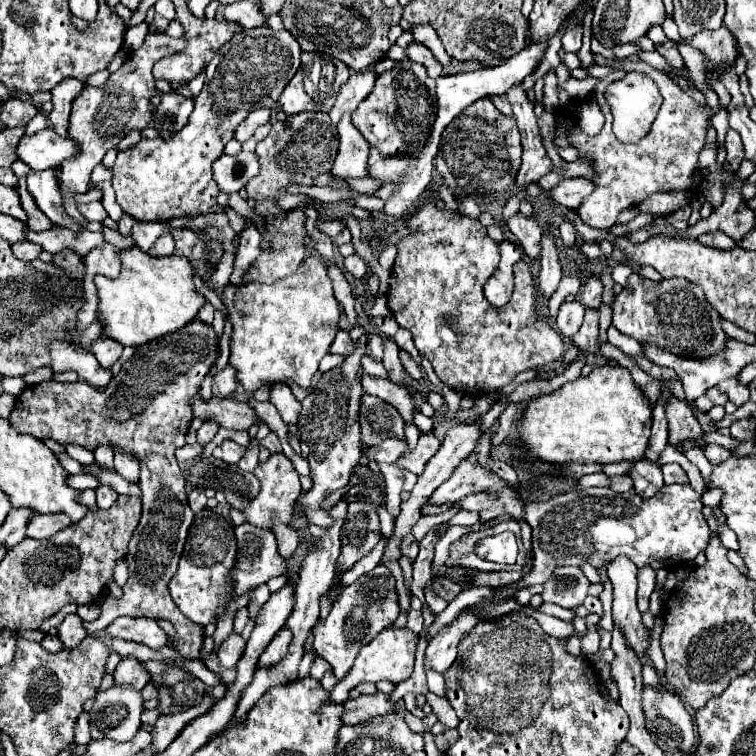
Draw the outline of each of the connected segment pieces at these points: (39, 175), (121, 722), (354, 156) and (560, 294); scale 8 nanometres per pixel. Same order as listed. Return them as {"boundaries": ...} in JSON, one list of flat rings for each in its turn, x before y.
{"boundaries":[[[54,170,30,172,28,174,28,192,34,196,38,208,52,220,52,224,70,228,76,234,80,234,84,230,62,208,62,194,60,194,60,186,54,176]],[[112,686,98,694,90,710,92,740,112,738,126,742,140,730,142,696,134,688]],[[342,116,338,122,340,146,332,172,342,178,368,178,368,154,370,144,350,122,350,116]],[[570,274,570,276,564,276,562,278,562,282,560,282,560,286,558,286,558,290,552,294,552,298,550,298,550,312,548,312,548,318,554,322,554,318,556,318,556,312,558,312,558,304,568,296,568,292,578,292,580,290,580,286,582,286,582,282,580,282,580,278,576,278,574,274]]]}

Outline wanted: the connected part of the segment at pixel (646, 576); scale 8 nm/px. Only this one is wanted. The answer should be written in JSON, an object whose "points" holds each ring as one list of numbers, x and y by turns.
{"points":[[652,568,638,570,638,610,648,612,650,606,650,594,656,588,656,574]]}

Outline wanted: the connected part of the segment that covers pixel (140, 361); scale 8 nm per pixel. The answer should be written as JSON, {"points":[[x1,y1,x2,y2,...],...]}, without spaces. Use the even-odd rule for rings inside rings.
{"points":[[194,320,194,324,188,324,182,328,182,332,174,332,170,336,162,336,162,348,158,348,158,340,152,340,150,344,138,346,134,356,124,364,124,372,112,378,110,386,96,390,86,382,54,382,52,380,36,384,36,386,26,386,26,390,16,398,14,410,10,412,10,424,16,432,22,434,32,434,40,440,52,438,62,446,68,444,78,444,86,450,96,450,98,446,112,446,118,448,120,452,132,454,140,460,142,466,142,478,140,478,140,488,142,488,142,518,140,524,134,530,134,536,130,540,130,548,126,554,130,578,122,588,122,598,105,598,101,605,101,612,98,620,94,622,84,622,84,628,88,632,98,632,104,630,110,622,114,622,118,616,130,616,130,618,152,618,152,620,168,620,176,628,176,636,168,638,168,646,178,652,182,658,194,660,200,658,202,642,204,642,204,626,188,620,180,608,174,604,168,592,168,584,172,576,178,570,178,562,184,552,184,542,188,528,194,520,194,512,190,510,188,504,188,494,186,494,186,480,180,472,180,466,176,462,176,448,184,446,184,436,190,428,192,422,192,412,188,406,190,396,194,396,200,390,200,384,204,376,208,374,214,358,216,358,216,334,212,326]]}

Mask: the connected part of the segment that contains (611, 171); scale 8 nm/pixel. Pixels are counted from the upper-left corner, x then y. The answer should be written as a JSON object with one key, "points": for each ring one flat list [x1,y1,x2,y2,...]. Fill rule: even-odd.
{"points":[[636,62,626,68,628,70,618,70,610,76,598,80,598,84,594,86,596,100,602,106,602,110,606,112,604,130,598,136,586,136,580,132,580,128,574,122,570,122,570,126,568,126,570,128,568,136,570,136,572,146,576,146,580,150,580,158,592,158,596,174,598,174,596,178,592,178,596,184,596,190,582,202,582,208,578,208,582,222,592,228,604,228,604,230,610,228,618,220,618,214,622,210,642,204,648,196,652,196,656,192,674,192,674,190,676,192,696,192,698,182,694,180,694,172,700,168,698,156,706,142,706,132,708,132,708,126,712,124,712,116,714,116,714,110,710,106,698,104,672,78,668,78,664,72,650,68,650,64],[632,70,644,72,646,76,650,76,658,84,664,102,662,102,662,108,660,108,650,132,634,144,624,144,612,132,612,126,610,126,612,114,610,114,610,106,606,104,604,90],[680,138,682,138,682,150,678,150]]}

